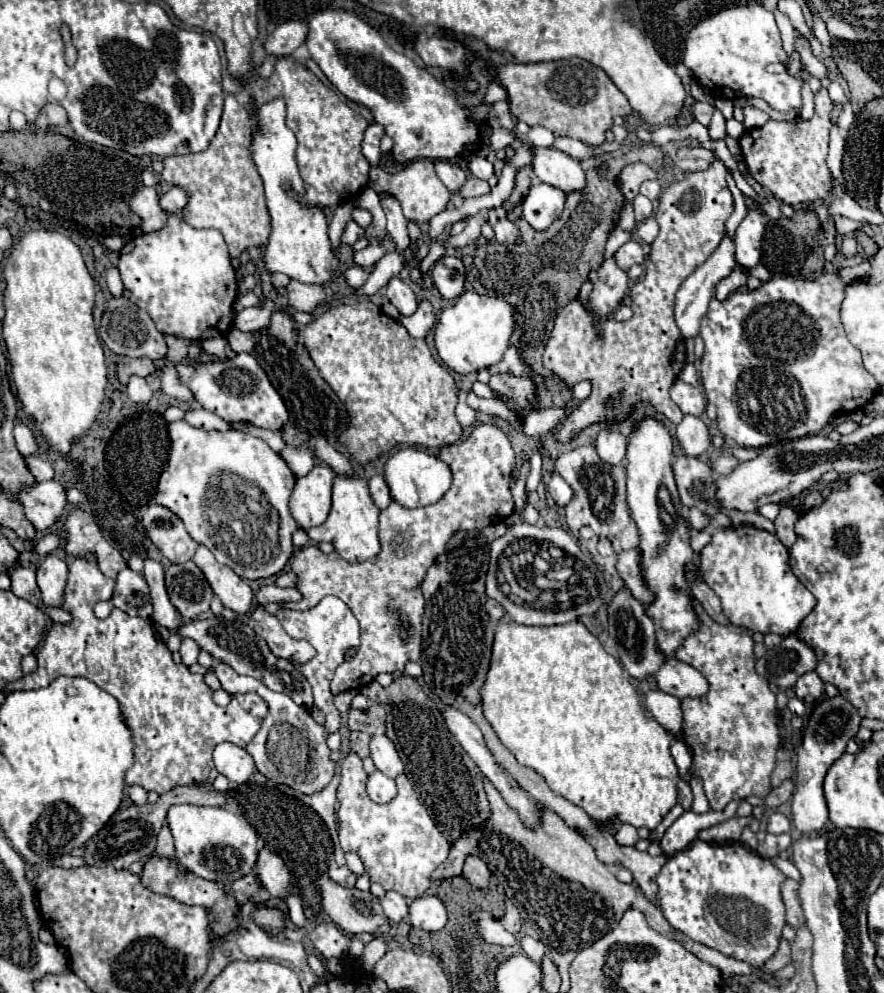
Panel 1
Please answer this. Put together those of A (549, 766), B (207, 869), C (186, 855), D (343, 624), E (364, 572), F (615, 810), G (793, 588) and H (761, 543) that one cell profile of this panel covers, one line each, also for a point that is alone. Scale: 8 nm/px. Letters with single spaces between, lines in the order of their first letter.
A F
B C
D
E
G H

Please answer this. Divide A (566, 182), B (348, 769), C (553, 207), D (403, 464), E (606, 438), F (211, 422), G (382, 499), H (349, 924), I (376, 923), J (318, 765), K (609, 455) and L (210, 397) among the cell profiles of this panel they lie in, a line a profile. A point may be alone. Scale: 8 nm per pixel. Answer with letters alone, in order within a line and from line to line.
A
B
C
D
E K
F
G
H I
J
L

